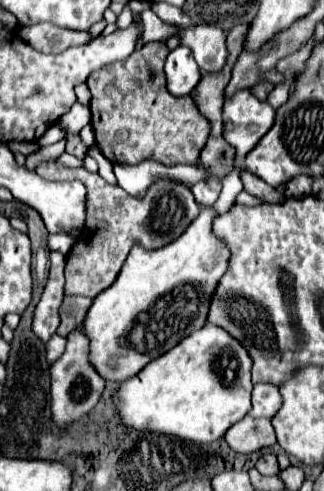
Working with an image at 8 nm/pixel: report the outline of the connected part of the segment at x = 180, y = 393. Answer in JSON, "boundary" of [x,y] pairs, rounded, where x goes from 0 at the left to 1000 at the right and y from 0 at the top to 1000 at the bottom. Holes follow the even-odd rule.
{"boundary":[[[633,660],[620,672],[565,688],[534,713],[478,729],[429,762],[367,782],[349,802],[349,827],[392,876],[528,884],[590,900],[664,900],[725,859],[738,859],[775,827],[775,729],[756,709],[694,672]],[[713,713],[731,733],[725,786],[694,790],[670,766],[670,721]]]}

